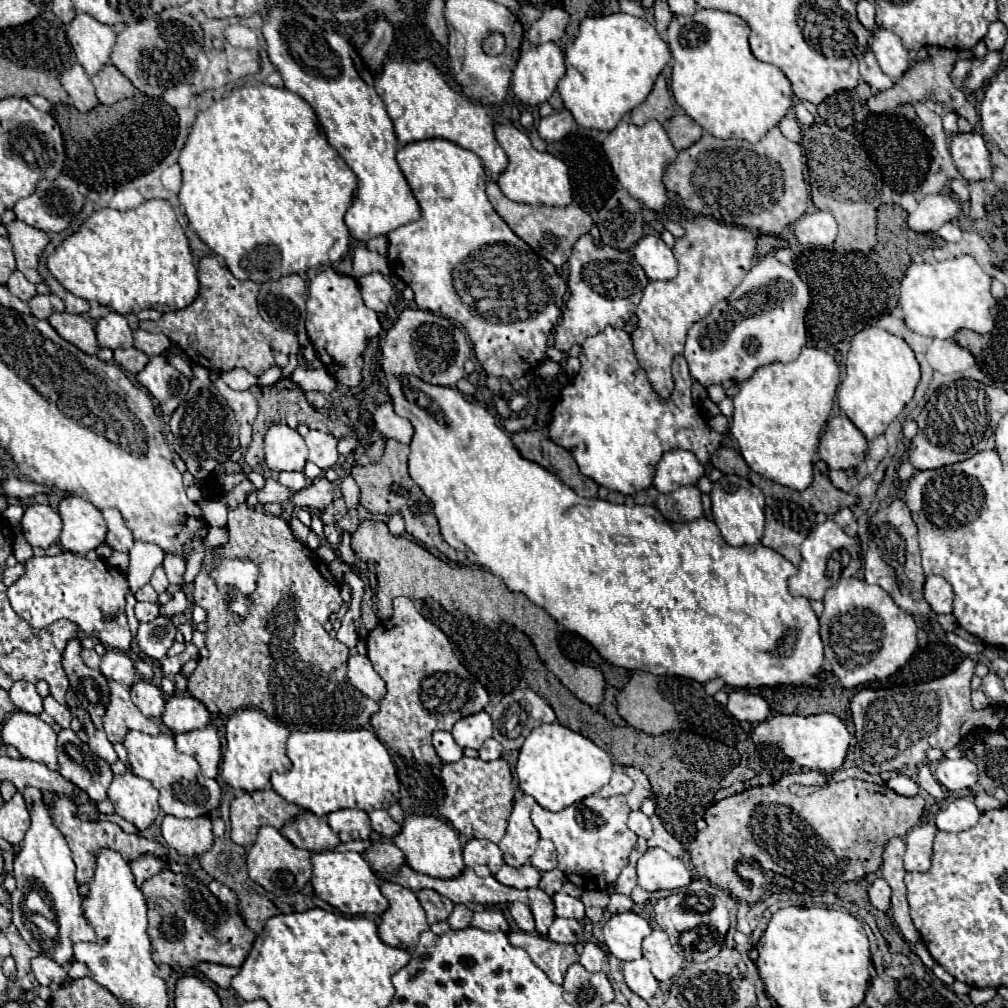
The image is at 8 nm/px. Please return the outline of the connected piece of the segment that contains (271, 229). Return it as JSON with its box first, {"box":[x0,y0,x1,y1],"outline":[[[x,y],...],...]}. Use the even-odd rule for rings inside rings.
{"box":[179,83,357,283],"outline":[[[253,83],[253,85],[245,85],[245,87],[237,87],[233,89],[227,97],[215,101],[207,111],[199,113],[195,123],[193,123],[193,131],[179,155],[179,167],[183,173],[183,185],[179,191],[179,201],[185,207],[185,215],[189,219],[189,227],[199,235],[199,239],[209,245],[209,249],[213,253],[217,253],[219,257],[223,257],[227,269],[237,277],[237,279],[251,279],[255,283],[263,283],[269,279],[279,279],[283,275],[291,275],[291,273],[303,273],[311,267],[319,267],[319,265],[329,265],[335,261],[341,261],[347,251],[349,251],[349,231],[347,225],[343,221],[343,215],[347,211],[347,207],[353,201],[353,193],[357,187],[357,177],[355,173],[345,165],[345,161],[339,157],[339,153],[327,143],[325,133],[319,133],[319,125],[317,125],[317,117],[311,109],[311,105],[301,99],[299,95],[291,93],[285,87],[271,87],[267,83]]]}

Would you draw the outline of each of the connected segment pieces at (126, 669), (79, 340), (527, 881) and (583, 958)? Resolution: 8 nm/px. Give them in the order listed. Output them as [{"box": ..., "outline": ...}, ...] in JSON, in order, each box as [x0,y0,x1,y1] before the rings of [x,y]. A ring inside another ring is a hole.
[{"box":[101,649,135,687],"outline":[[[109,649],[103,657],[101,657],[101,673],[109,679],[115,679],[117,683],[123,683],[125,687],[131,687],[135,681],[135,667],[133,661],[123,653],[123,651],[115,651]]]},{"box":[49,311,99,355],"outline":[[[63,311],[63,313],[51,313],[49,323],[63,339],[73,343],[81,351],[85,351],[89,355],[97,353],[99,345],[95,339],[95,331],[93,331],[93,325],[85,317]]]},{"box":[495,865,541,889],"outline":[[[503,865],[501,871],[495,875],[497,881],[501,881],[503,885],[515,887],[515,889],[529,889],[529,887],[537,887],[541,881],[541,873],[531,867],[531,865],[523,865],[523,867],[509,867]]]},{"box":[579,941,609,973],"outline":[[[587,941],[583,953],[579,955],[579,963],[581,963],[587,971],[595,973],[595,971],[605,971],[605,967],[607,967],[607,963],[609,963],[609,957],[607,957],[595,943]]]}]

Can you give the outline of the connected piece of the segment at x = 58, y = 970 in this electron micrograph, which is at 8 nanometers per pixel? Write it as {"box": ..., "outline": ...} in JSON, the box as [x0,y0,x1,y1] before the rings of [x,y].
{"box":[31,955,67,985],"outline":[[[39,955],[31,961],[31,969],[35,973],[35,979],[39,985],[53,985],[53,983],[63,983],[67,977],[67,969],[59,967],[53,959],[47,959],[45,955]]]}

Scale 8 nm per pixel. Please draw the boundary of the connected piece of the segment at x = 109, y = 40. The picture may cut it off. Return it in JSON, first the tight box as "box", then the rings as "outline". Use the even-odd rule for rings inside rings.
{"box":[67,13,115,77],"outline":[[[79,13],[67,27],[67,39],[81,67],[93,77],[109,63],[109,53],[115,45],[115,31],[109,25],[99,23],[95,17]]]}

